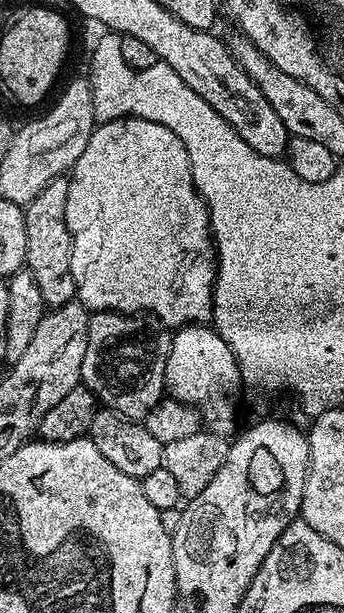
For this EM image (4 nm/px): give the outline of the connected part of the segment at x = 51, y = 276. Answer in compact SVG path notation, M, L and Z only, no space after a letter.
M69 176L52 179L36 199L24 206L24 235L28 235L25 268L32 279L36 279L36 287L40 287L40 295L44 295L44 303L50 309L76 297L76 283L72 279L72 239L66 222L69 186Z

